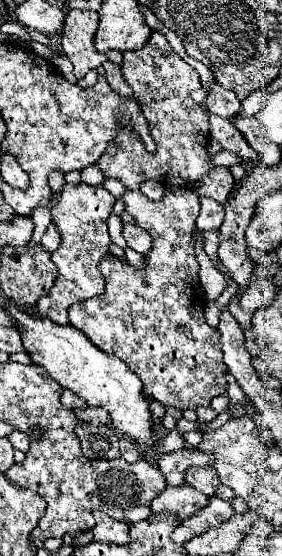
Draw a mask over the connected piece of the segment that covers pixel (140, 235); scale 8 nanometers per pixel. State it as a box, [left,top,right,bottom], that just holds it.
[123,224,151,254]

